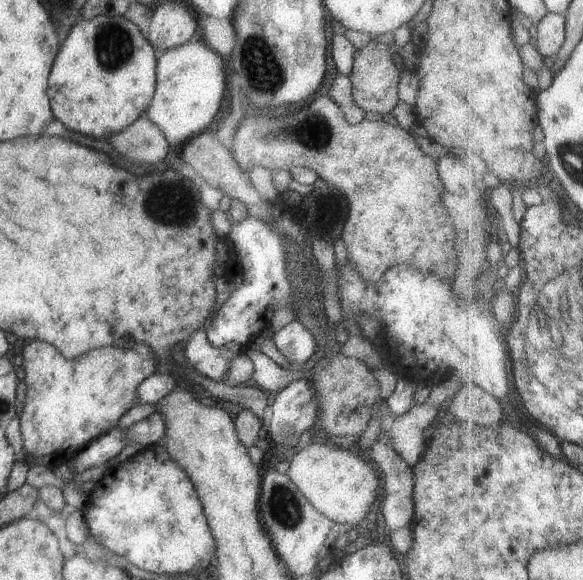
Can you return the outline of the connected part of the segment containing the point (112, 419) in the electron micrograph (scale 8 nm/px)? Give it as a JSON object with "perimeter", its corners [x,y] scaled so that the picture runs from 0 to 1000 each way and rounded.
{"perimeter":[[[57,586],[38,602],[38,636],[45,669],[43,700],[33,716],[33,734],[43,791],[48,800],[93,809],[123,791],[154,759],[197,736],[204,719],[238,697],[233,666],[268,636],[266,609],[250,593],[228,593],[225,600],[165,600],[142,614],[111,621],[87,593]]]}

